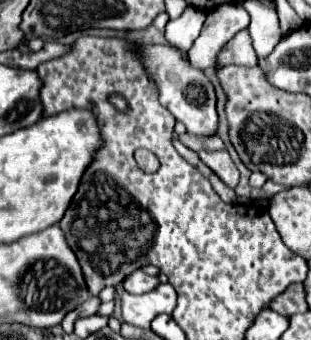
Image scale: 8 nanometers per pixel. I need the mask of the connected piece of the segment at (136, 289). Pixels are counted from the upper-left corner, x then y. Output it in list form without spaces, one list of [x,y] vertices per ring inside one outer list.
[[[135,270],[123,282],[123,288],[129,294],[145,294],[147,290],[153,290],[155,286],[159,286],[159,278],[157,276],[149,276],[143,270]]]

